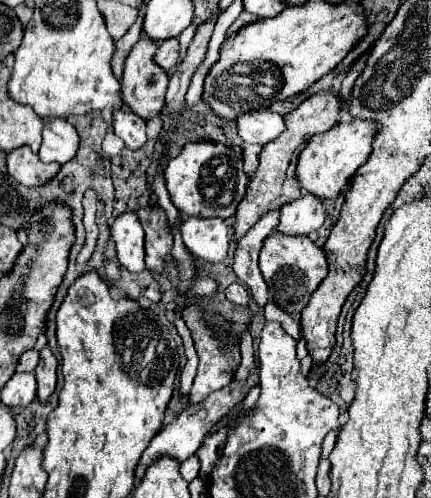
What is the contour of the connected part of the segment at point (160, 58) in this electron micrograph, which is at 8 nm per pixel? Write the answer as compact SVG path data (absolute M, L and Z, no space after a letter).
M171 38L167 42L161 42L157 52L155 52L155 64L161 66L163 70L169 70L179 58L179 42L177 38Z

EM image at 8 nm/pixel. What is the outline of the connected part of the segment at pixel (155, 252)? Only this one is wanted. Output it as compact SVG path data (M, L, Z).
M145 206L135 210L139 222L145 230L145 264L147 268L161 272L165 262L163 258L171 254L173 236L167 230L167 216L161 206Z

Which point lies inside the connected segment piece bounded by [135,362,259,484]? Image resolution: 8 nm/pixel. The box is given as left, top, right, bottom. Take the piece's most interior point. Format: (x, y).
(181, 438)

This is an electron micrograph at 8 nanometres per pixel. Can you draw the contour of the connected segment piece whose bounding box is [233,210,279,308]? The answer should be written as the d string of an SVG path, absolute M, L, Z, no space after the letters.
M279 212L265 214L247 234L239 240L235 250L235 262L233 270L237 278L249 288L251 298L259 308L267 304L267 284L263 282L261 270L259 270L259 250L263 246L263 240L273 234L275 222L279 222Z

